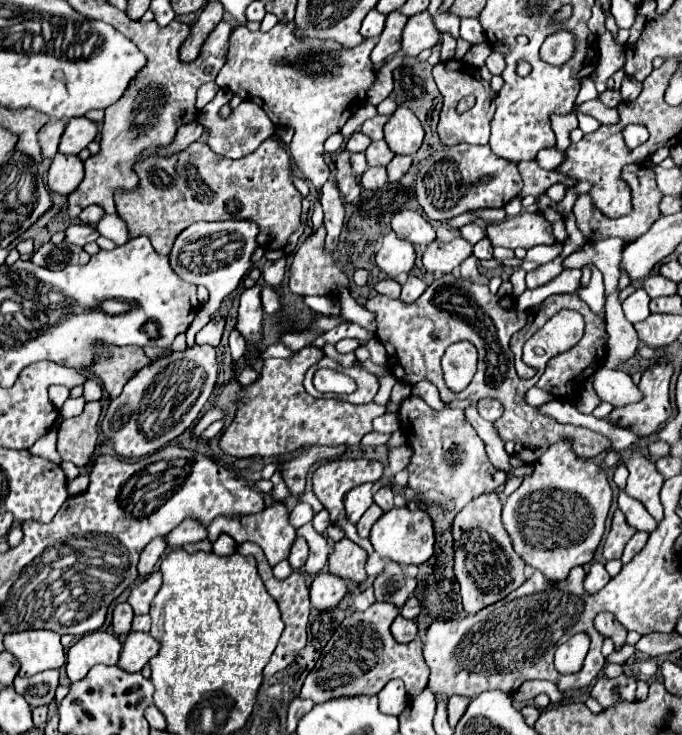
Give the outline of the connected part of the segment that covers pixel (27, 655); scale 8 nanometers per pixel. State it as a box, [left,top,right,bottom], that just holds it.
[3,630,65,676]

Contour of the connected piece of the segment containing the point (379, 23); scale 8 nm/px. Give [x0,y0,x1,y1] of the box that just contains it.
[361,10,385,40]

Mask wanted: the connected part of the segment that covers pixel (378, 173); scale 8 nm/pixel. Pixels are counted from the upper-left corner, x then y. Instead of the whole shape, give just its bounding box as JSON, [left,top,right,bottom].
[359,168,387,188]

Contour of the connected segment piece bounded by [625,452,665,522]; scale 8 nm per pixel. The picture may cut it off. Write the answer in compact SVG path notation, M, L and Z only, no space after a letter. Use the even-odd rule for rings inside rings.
M635 452L627 464L629 478L625 486L625 494L639 500L647 512L661 522L663 520L663 506L659 502L659 490L663 486L663 476L655 470L653 460L647 460L641 452Z

